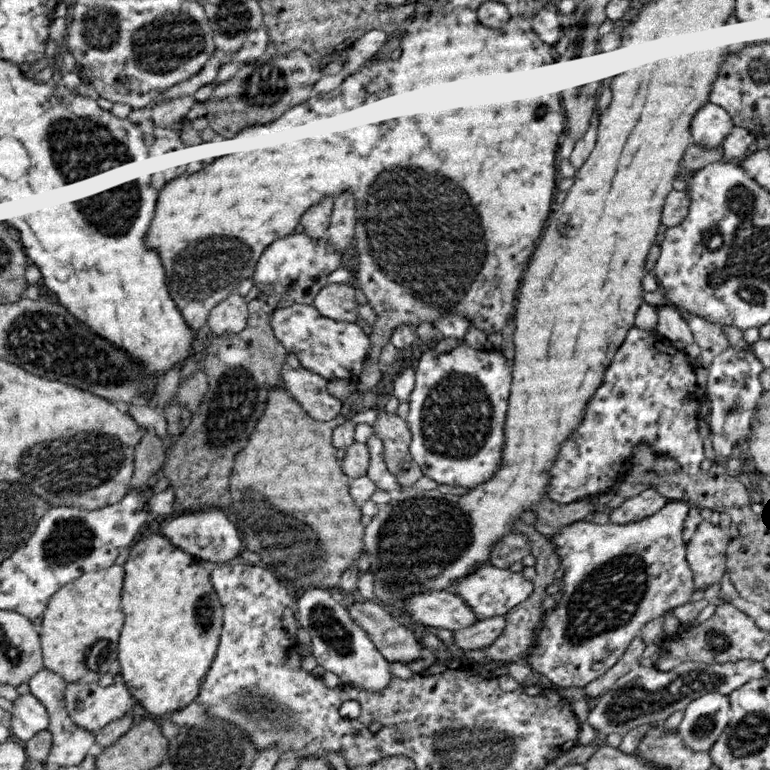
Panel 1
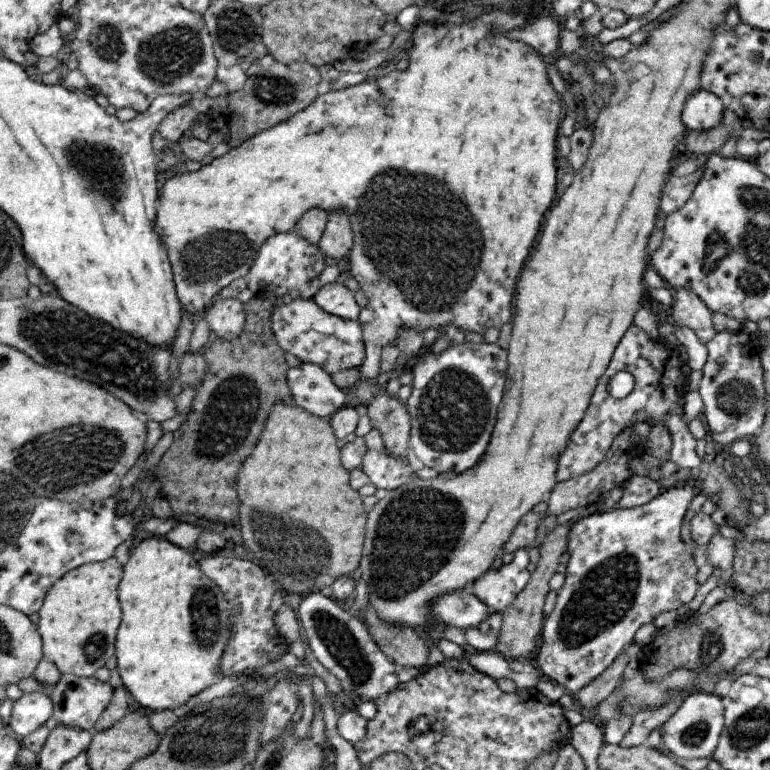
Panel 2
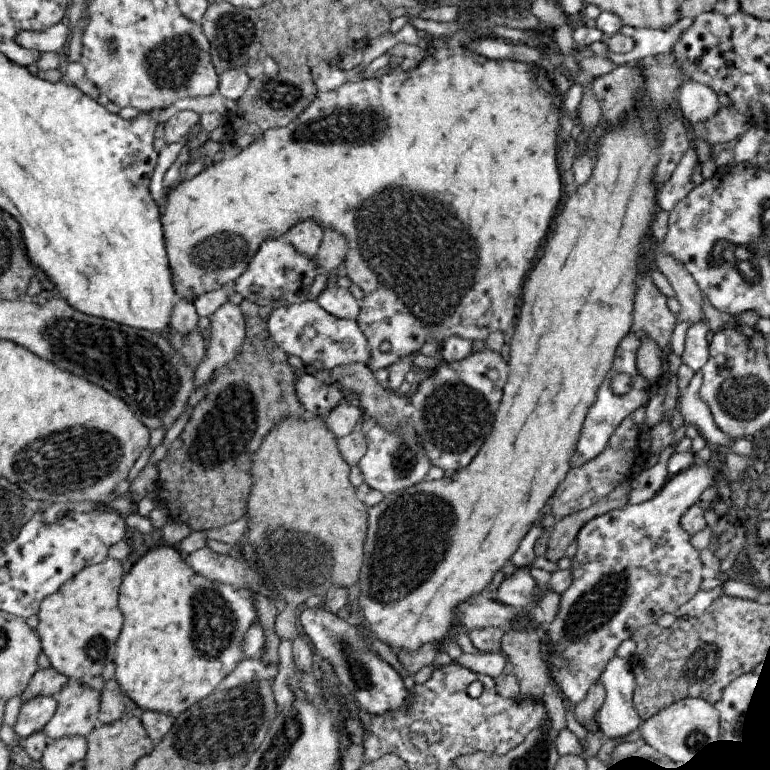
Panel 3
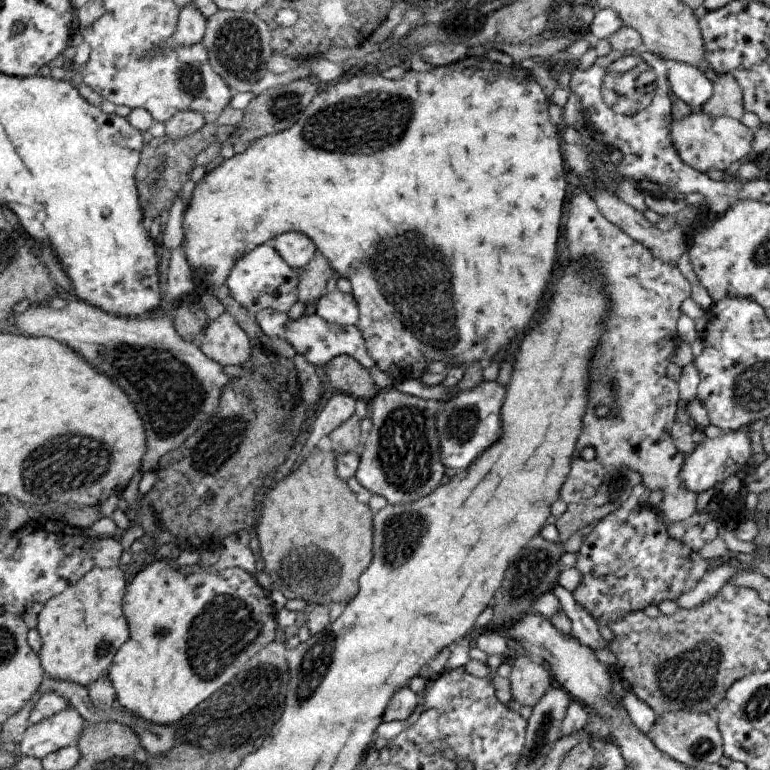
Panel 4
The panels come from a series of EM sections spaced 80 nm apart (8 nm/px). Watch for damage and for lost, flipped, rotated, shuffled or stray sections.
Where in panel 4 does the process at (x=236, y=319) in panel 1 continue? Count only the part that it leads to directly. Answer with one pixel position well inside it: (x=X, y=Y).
(x=225, y=343)

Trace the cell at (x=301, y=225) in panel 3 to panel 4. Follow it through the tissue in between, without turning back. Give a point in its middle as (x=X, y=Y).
(x=296, y=249)

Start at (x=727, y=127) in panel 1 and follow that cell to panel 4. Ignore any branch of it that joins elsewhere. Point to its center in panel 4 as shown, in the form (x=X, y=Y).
(x=689, y=84)

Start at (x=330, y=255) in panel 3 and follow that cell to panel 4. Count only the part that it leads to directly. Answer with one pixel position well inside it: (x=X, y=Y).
(x=312, y=278)

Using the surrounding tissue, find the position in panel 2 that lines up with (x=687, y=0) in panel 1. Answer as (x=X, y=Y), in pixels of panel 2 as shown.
(x=689, y=8)

